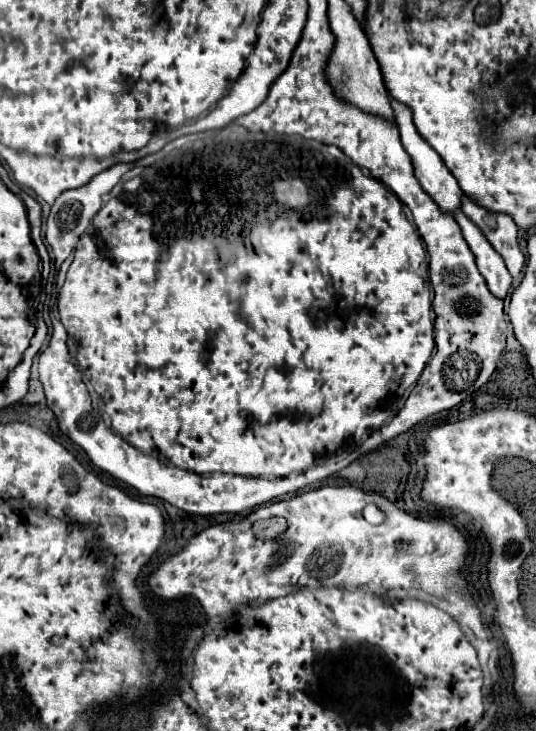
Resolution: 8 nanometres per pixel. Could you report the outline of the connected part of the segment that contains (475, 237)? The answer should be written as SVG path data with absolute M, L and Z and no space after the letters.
M461 211L455 213L455 221L459 223L459 227L463 231L463 237L465 237L469 249L475 255L479 273L485 277L489 291L495 297L505 299L507 293L509 293L509 287L511 287L513 279L511 279L511 275L509 275L509 271L507 271L501 255L489 245L489 241L485 239L485 235Z

